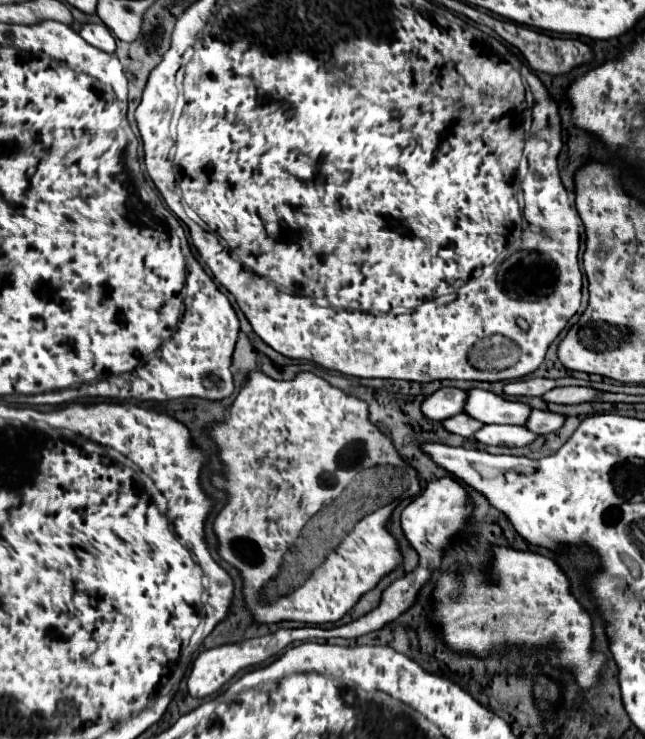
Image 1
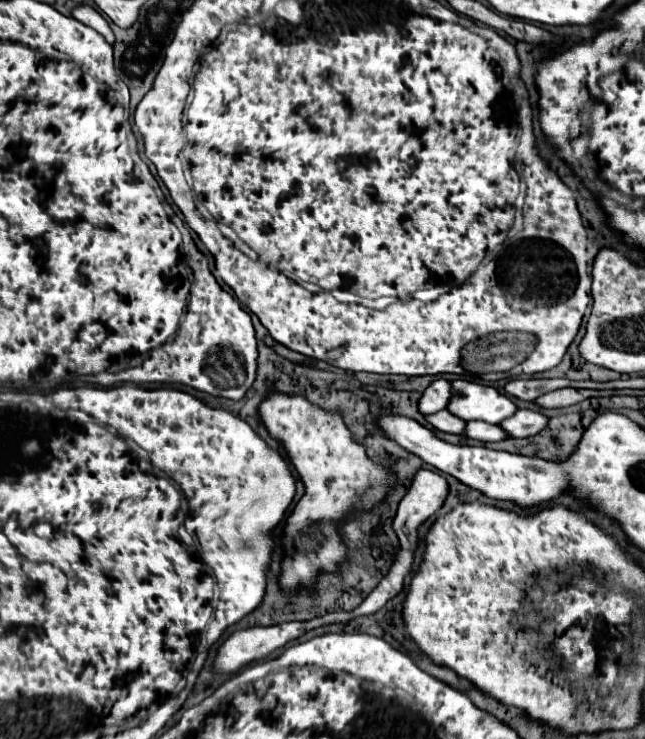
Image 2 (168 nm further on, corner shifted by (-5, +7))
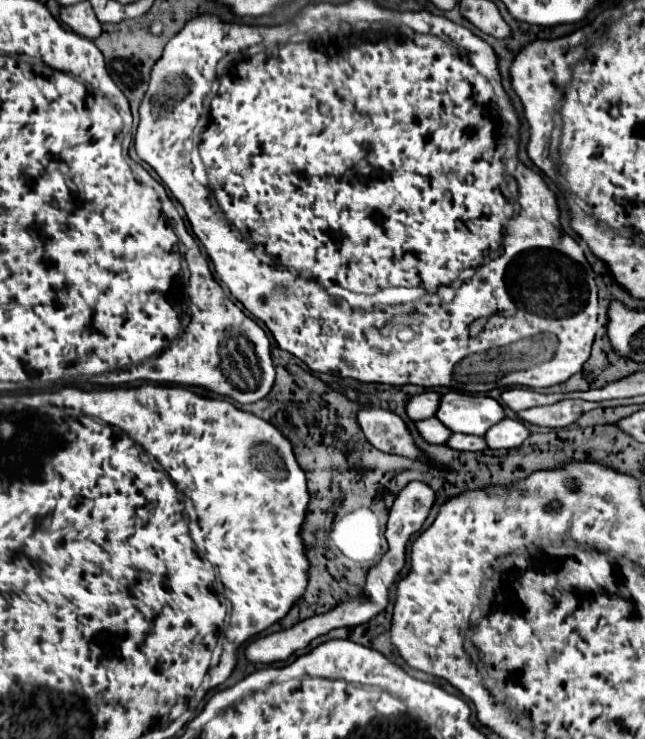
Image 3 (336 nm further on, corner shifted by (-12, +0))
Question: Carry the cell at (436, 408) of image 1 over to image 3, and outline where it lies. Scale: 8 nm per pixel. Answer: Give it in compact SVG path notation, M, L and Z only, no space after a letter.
M428 390L424 394L412 396L408 400L408 404L406 404L406 412L408 412L408 416L414 422L432 418L432 416L436 416L436 410L440 406L440 398L442 398L442 394L440 392L434 392L434 390Z

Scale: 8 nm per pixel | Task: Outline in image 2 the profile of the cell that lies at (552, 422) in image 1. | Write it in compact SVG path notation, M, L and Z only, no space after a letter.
M519 409L509 419L501 421L499 427L505 429L509 437L531 437L547 427L547 417L531 409Z

